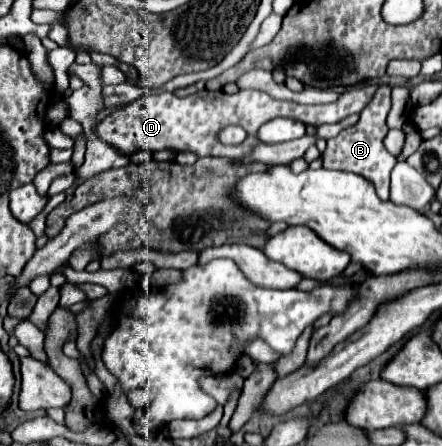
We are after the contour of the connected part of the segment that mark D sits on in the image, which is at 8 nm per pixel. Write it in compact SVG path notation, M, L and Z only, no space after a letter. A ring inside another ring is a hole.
M367 85L363 89L353 89L343 93L335 103L329 105L301 105L293 101L279 101L267 95L259 89L241 89L233 95L225 91L199 91L187 97L175 97L173 93L149 93L141 99L117 109L113 115L105 117L97 129L95 135L117 149L123 155L133 155L137 151L193 151L197 157L229 157L229 159L241 159L247 157L261 141L257 139L257 131L263 123L275 119L275 117L291 117L297 121L303 121L305 125L323 125L323 123L339 123L349 115L355 115L367 105L367 97L375 93L377 85ZM223 125L241 125L247 131L247 139L237 147L227 147L219 143L217 131Z

